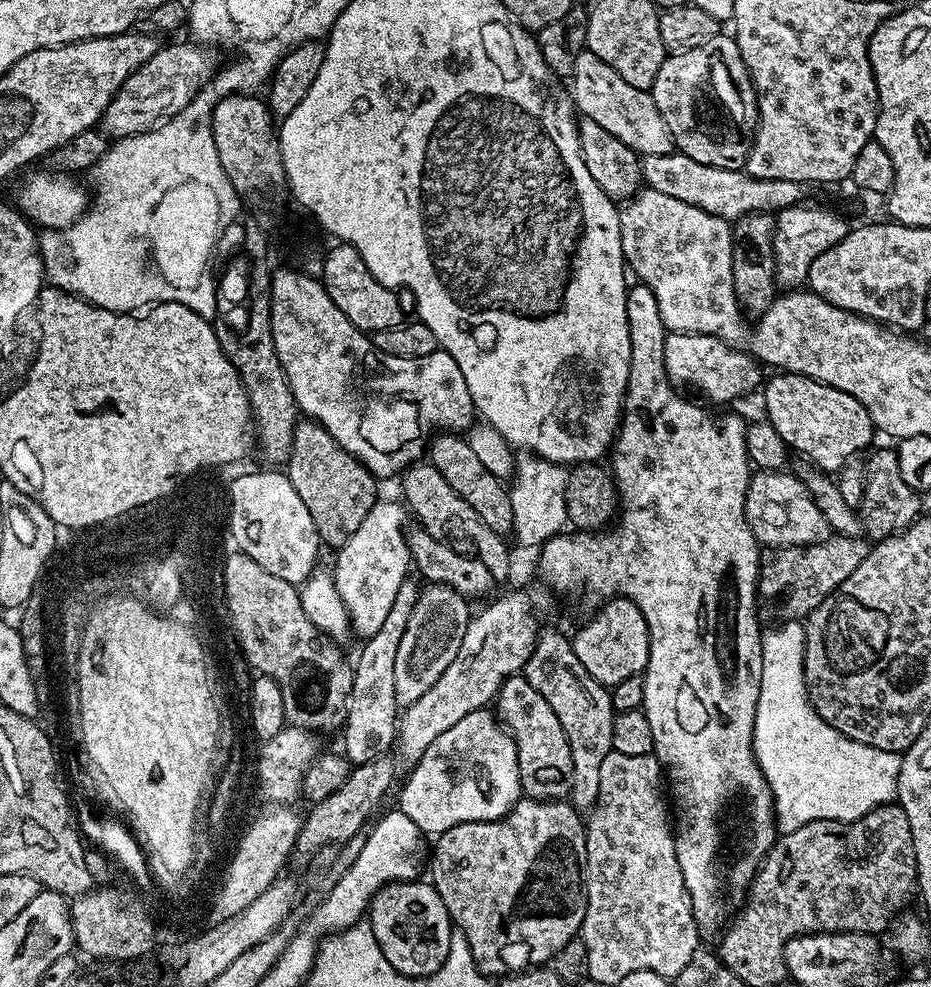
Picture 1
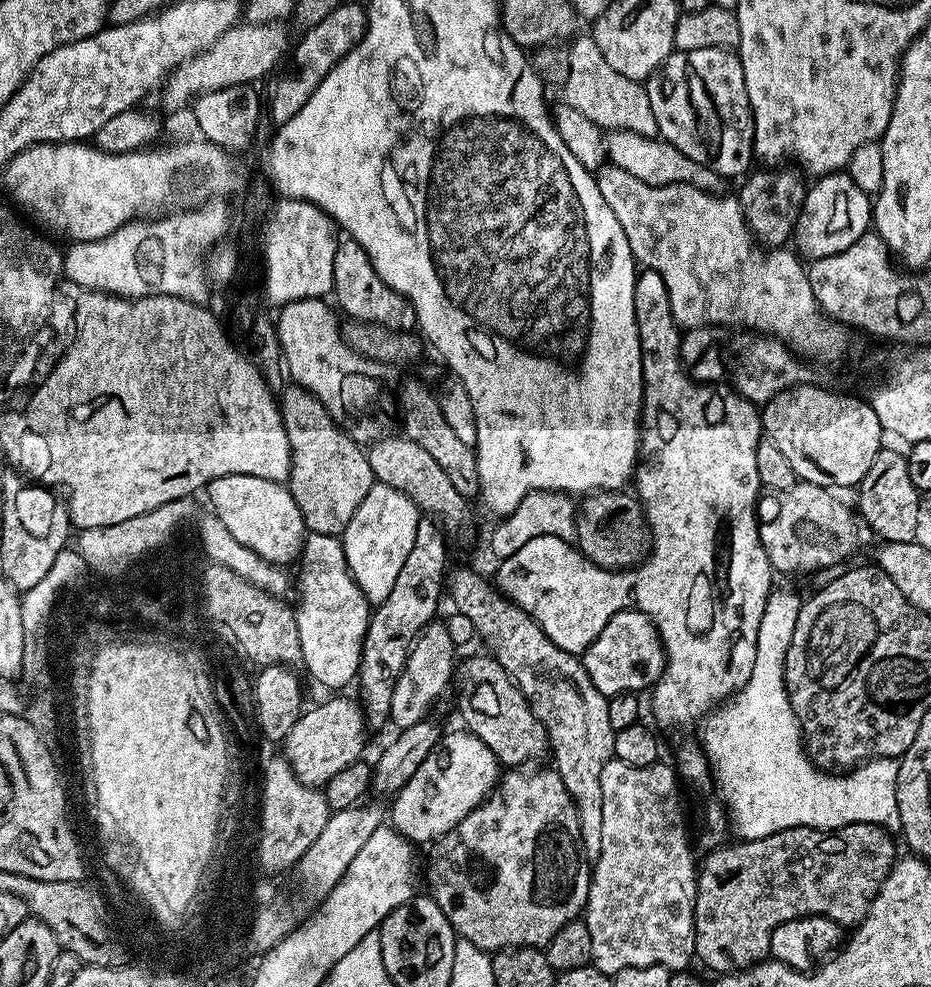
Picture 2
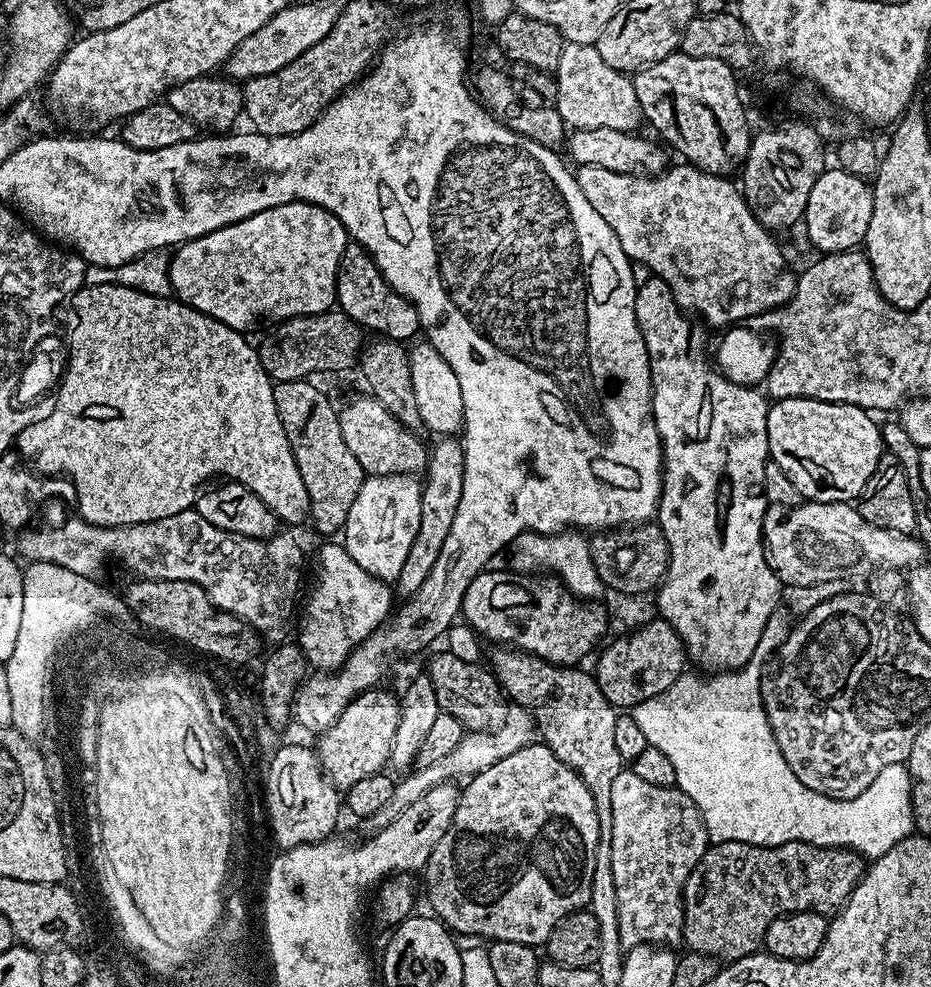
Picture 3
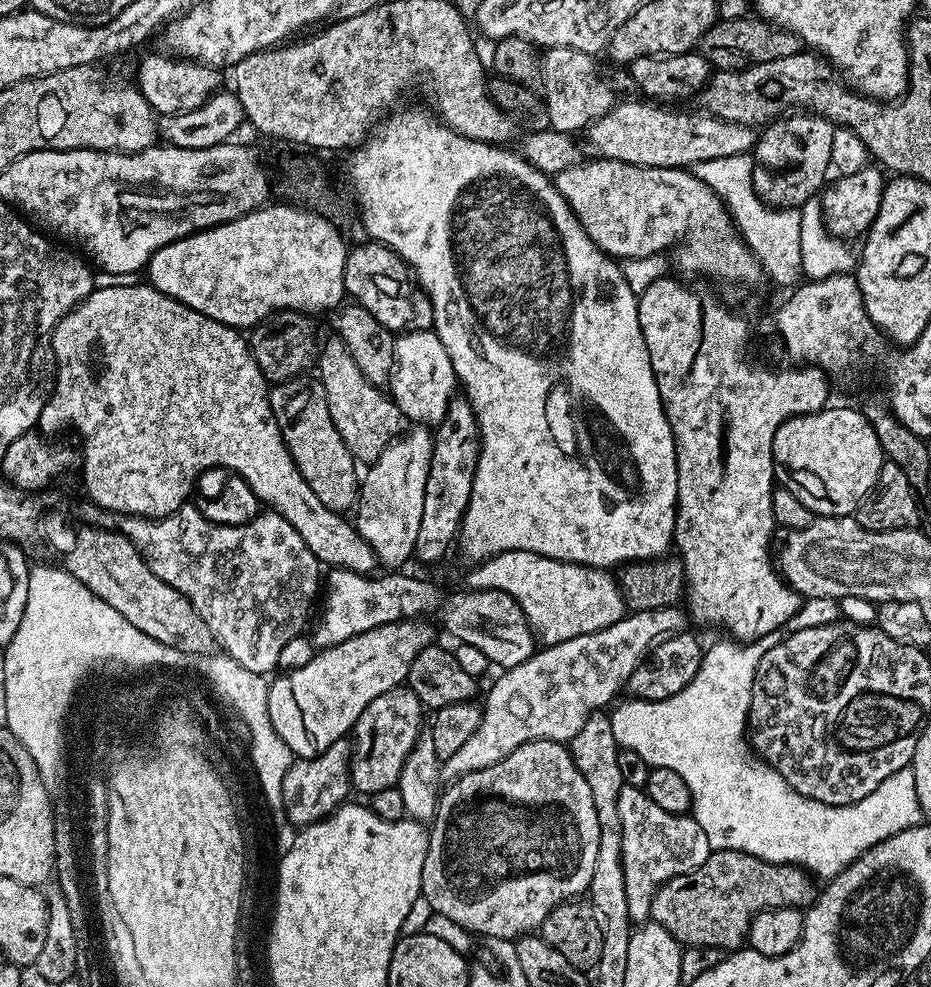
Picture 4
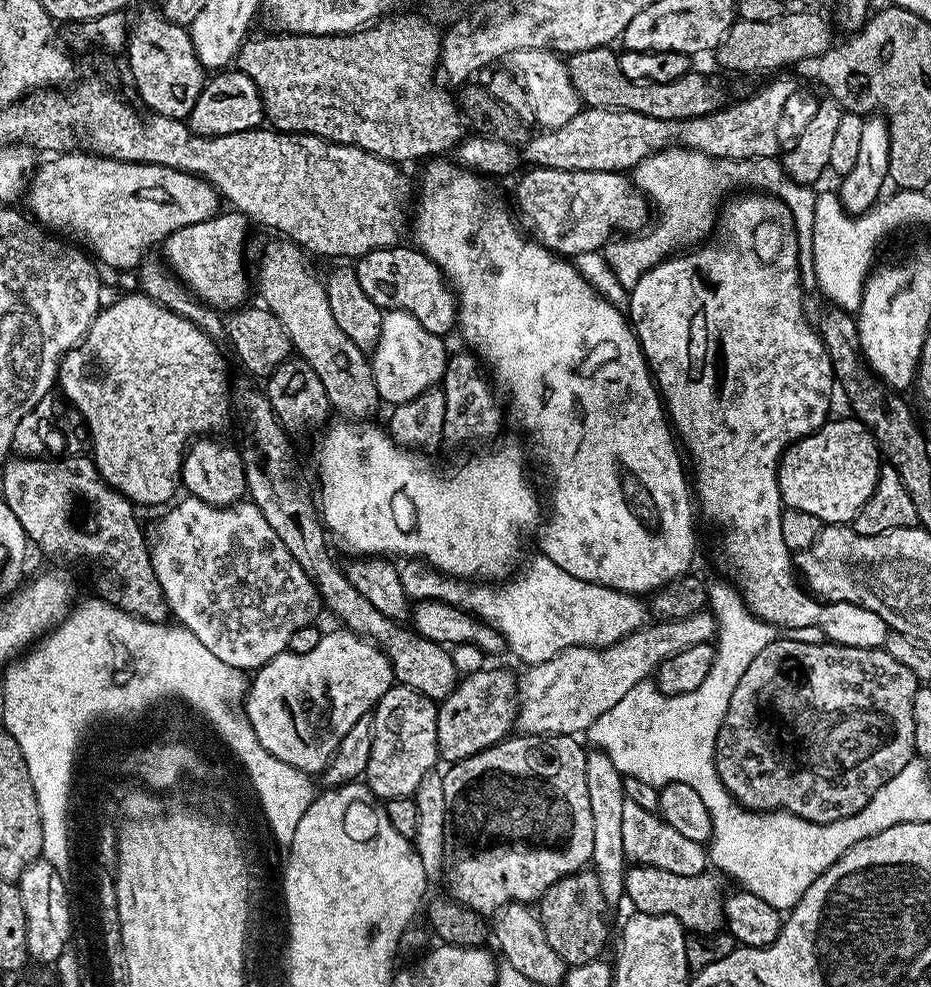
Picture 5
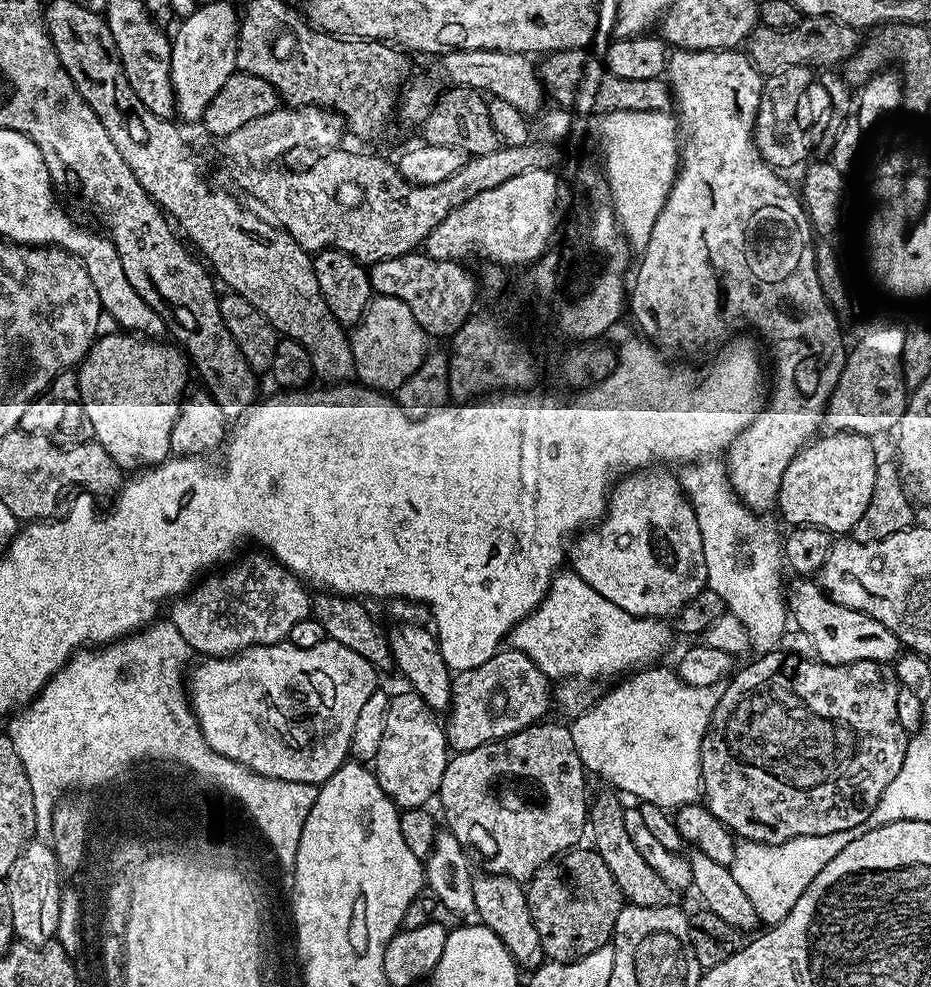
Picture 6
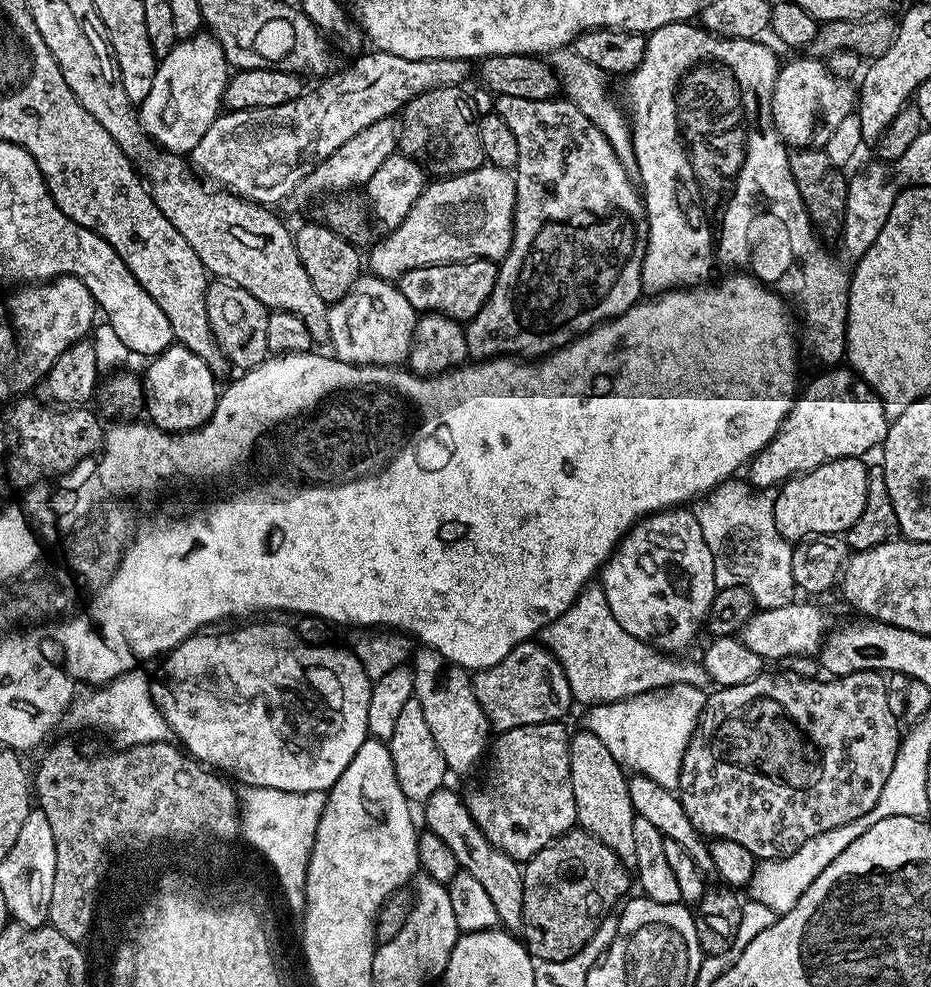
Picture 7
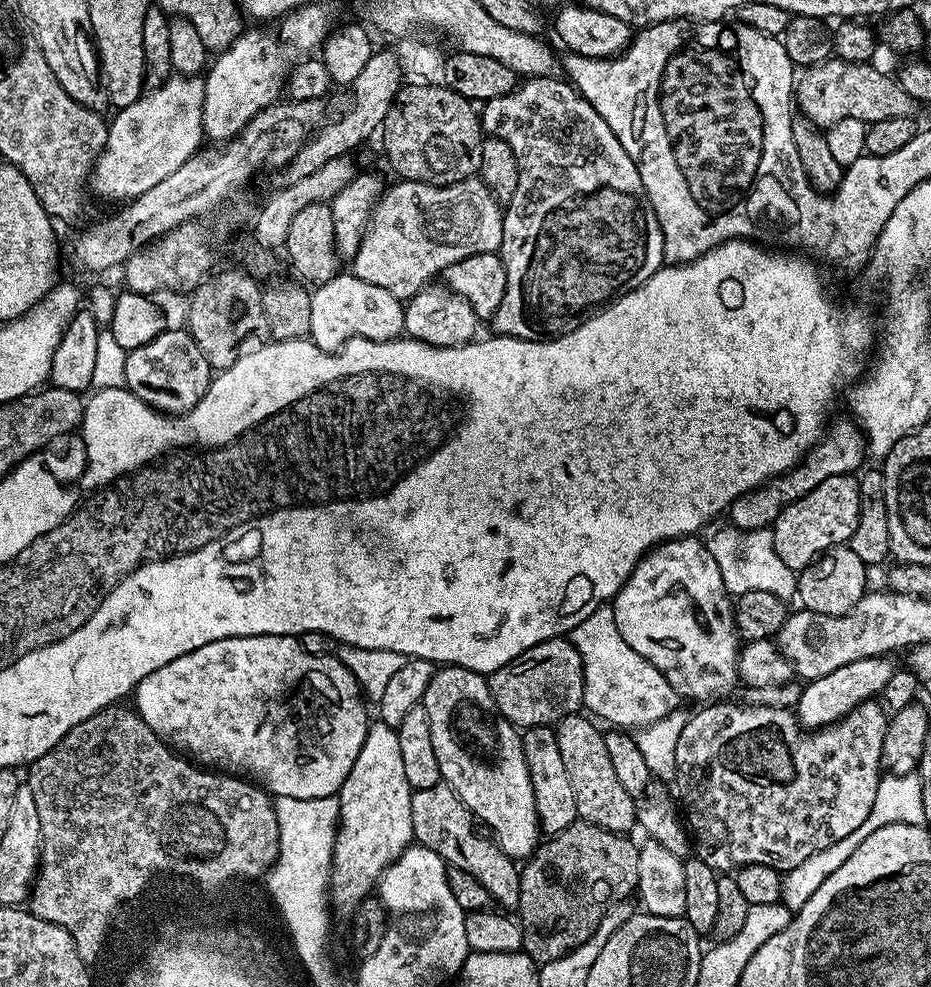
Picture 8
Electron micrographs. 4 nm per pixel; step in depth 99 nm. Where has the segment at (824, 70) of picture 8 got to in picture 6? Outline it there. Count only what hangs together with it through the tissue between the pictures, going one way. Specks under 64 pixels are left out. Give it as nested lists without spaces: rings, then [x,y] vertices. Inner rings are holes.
[[[809,65],[790,66],[786,70],[776,72],[764,80],[764,88],[760,92],[760,105],[756,115],[756,149],[766,163],[777,170],[792,168],[795,164],[803,165],[809,159],[808,144],[800,133],[800,124],[796,115],[800,112],[800,99],[804,91],[814,84],[814,72]]]

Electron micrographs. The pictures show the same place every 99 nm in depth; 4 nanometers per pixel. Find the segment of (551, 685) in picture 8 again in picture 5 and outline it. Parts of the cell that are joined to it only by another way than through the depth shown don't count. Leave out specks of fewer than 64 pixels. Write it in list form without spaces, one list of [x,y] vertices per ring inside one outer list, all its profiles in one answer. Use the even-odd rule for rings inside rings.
[[[485,666],[479,672],[467,673],[444,700],[439,701],[438,718],[439,759],[445,765],[457,764],[491,744],[499,744],[513,731],[518,707],[518,680],[504,668]]]

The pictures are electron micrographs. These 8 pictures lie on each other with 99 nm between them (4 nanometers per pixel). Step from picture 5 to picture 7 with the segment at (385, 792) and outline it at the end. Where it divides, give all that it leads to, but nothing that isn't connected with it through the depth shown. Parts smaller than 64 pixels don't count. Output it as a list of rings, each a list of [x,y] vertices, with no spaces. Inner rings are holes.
[[[413,698],[402,706],[398,723],[394,725],[394,734],[386,741],[398,786],[409,802],[427,802],[440,788],[445,787],[444,775],[450,771],[450,765],[444,759],[444,748],[436,741],[436,734],[430,722],[426,722],[426,708],[419,699]]]

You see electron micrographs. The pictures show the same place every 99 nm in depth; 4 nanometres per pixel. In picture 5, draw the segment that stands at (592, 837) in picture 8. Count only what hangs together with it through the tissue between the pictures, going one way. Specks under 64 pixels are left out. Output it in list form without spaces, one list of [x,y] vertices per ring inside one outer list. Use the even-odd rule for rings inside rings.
[[[581,870],[554,882],[554,886],[550,886],[550,890],[546,890],[546,894],[540,897],[538,915],[542,930],[546,930],[546,942],[554,946],[554,954],[558,954],[565,965],[589,964],[605,955],[608,920],[604,917],[604,911],[609,911],[609,908],[604,901],[602,886],[598,886],[596,873],[591,870]]]

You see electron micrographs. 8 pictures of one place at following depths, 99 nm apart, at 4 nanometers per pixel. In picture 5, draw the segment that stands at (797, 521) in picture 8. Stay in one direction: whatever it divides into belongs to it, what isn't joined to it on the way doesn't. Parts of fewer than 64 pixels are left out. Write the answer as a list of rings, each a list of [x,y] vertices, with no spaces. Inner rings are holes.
[[[848,418],[848,420],[829,419],[816,432],[803,436],[801,440],[789,444],[784,449],[778,469],[781,501],[788,508],[812,514],[814,518],[820,520],[821,525],[851,525],[852,520],[858,514],[858,510],[862,510],[862,506],[868,501],[874,490],[876,479],[880,477],[881,463],[881,453],[876,447],[876,440],[867,426],[855,418]]]

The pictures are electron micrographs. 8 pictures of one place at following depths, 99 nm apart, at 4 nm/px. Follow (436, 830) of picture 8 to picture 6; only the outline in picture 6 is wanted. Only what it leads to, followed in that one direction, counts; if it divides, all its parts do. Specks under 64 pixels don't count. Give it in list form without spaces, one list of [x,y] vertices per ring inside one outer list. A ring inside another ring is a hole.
[[[480,874],[474,879],[475,915],[479,923],[484,924],[510,950],[517,966],[524,970],[535,970],[545,963],[542,950],[542,938],[538,938],[538,930],[534,930],[534,918],[530,918],[530,906],[525,885],[509,876]]]

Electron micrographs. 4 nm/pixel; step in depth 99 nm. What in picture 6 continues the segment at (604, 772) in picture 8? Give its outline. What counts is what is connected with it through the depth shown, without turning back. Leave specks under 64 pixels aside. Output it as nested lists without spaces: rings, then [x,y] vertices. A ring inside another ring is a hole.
[[[600,796],[590,804],[590,840],[592,836],[591,843],[595,852],[600,855],[602,862],[606,862],[606,866],[610,866],[610,874],[614,874],[614,882],[618,882],[618,890],[622,890],[629,905],[662,906],[669,903],[670,889],[667,882],[660,877],[658,870],[654,870],[654,866],[650,866],[642,858],[634,846],[630,834],[624,828],[625,805],[619,804],[615,800],[617,797],[612,796]]]

